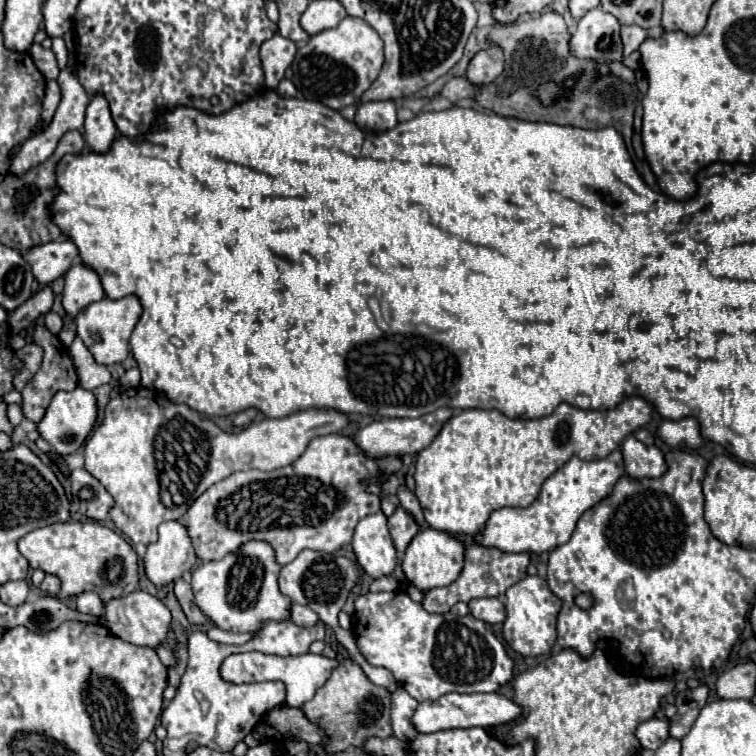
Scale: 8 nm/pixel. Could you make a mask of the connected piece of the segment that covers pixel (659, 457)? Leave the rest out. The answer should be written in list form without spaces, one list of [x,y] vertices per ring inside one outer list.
[[[629,436],[621,444],[621,454],[625,460],[625,472],[631,478],[657,478],[667,472],[663,452],[657,446],[645,446],[635,436]]]

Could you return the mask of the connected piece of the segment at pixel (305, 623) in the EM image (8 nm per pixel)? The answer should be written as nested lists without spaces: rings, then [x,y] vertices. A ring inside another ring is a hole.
[[[293,604],[293,608],[291,608],[291,620],[293,620],[297,626],[311,628],[311,626],[315,626],[315,624],[319,622],[319,616],[317,616],[311,608],[307,608],[307,606],[303,606],[303,604]]]

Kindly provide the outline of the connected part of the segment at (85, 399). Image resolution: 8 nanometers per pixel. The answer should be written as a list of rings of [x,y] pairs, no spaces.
[[[77,386],[73,392],[57,392],[43,416],[43,420],[37,424],[39,434],[53,446],[57,454],[71,454],[85,442],[87,434],[91,432],[97,418],[97,402],[93,392]]]

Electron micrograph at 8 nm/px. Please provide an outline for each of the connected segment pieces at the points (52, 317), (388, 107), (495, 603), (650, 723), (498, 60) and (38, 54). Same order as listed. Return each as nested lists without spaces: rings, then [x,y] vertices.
[[[47,312],[47,314],[45,314],[45,326],[47,326],[53,334],[59,334],[61,328],[63,328],[63,318],[61,318],[57,312]]]
[[[393,100],[363,102],[357,108],[355,124],[361,124],[365,130],[385,132],[397,124],[397,106]]]
[[[481,598],[471,600],[469,610],[475,618],[485,620],[487,624],[501,624],[505,620],[505,606],[499,598]]]
[[[651,718],[643,724],[639,724],[635,736],[637,736],[637,740],[641,742],[643,748],[657,750],[669,738],[669,724],[667,724],[667,720]]]
[[[489,46],[487,50],[481,50],[475,54],[467,68],[467,78],[473,84],[489,84],[493,82],[503,68],[503,52],[497,46]]]
[[[33,44],[31,50],[29,50],[33,62],[37,64],[37,68],[41,70],[41,74],[47,78],[47,80],[53,80],[59,76],[59,66],[57,66],[57,58],[53,54],[53,50],[45,50],[43,46],[39,44]]]

